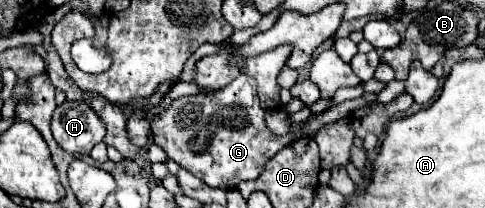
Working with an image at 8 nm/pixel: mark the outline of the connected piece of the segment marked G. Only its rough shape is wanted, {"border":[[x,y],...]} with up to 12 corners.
{"border":[[256,82],[176,98],[154,144],[210,188],[254,180],[292,136]]}

